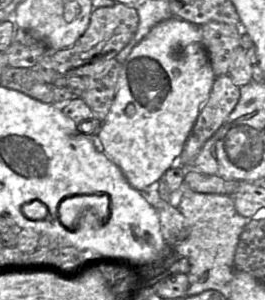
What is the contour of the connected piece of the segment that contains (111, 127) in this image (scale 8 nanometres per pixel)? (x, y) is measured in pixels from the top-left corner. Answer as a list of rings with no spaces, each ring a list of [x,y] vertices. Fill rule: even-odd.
[[[174,16],[152,27],[121,64],[115,97],[98,138],[103,153],[120,168],[134,189],[143,191],[153,187],[180,160],[184,144],[210,95],[215,78],[200,26]]]

